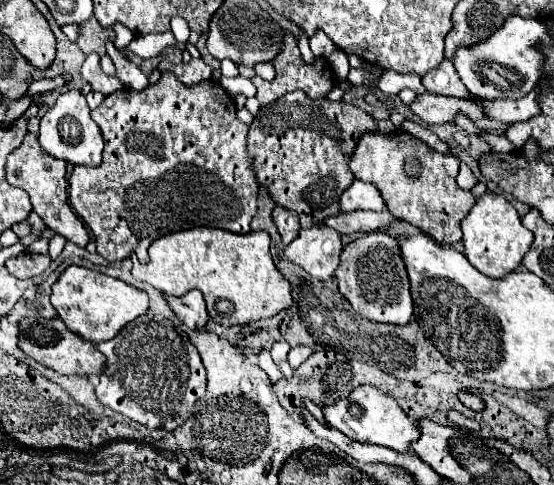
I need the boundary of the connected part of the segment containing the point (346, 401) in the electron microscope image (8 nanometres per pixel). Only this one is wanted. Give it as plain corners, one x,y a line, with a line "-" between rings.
369,384
355,388
347,398
337,400
335,404
323,404
321,410
329,426
341,430
345,436
361,444
379,444
397,452
409,452
409,444
419,438
415,422
409,416
405,416
399,404
389,394

